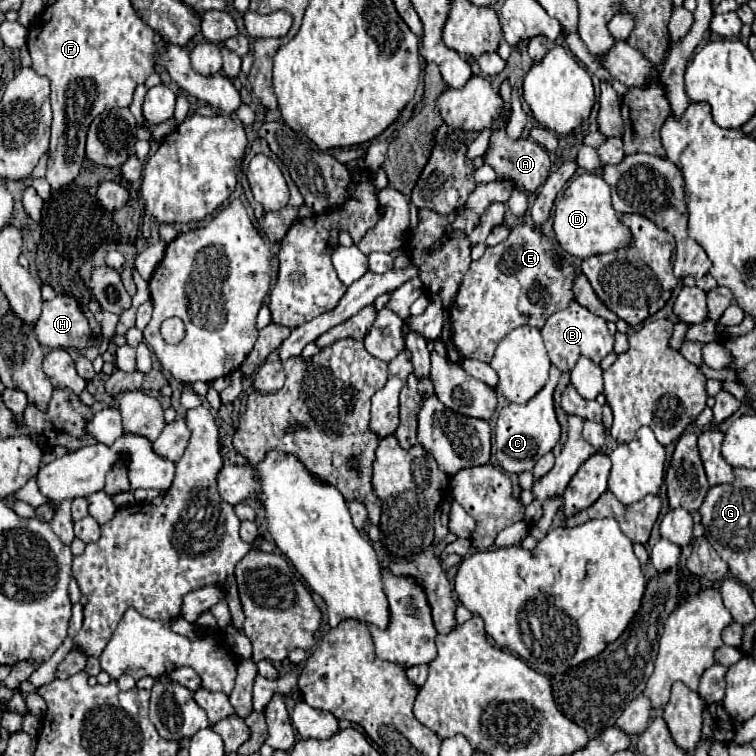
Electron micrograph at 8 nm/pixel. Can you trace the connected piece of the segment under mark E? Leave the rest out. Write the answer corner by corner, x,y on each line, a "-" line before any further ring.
528,224
514,226
510,236
502,244
496,244
494,248
486,248
482,258
474,260
462,278
456,300
450,306
452,338
454,338
458,352
464,358
476,358
482,362
490,362
494,356
496,344
508,332
512,332
514,328
520,328
520,326
542,328
544,322
554,312
564,310
574,300
572,284
578,276
580,276
580,270
572,262
568,262
566,258
556,254
554,244
546,234
542,234
540,230
536,230

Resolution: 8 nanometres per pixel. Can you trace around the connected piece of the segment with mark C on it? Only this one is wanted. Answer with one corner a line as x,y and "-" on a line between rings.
550,368
550,380
548,384
524,406
522,404
506,404
500,414
494,428
494,442
496,442
496,460
508,474
520,474
526,470
532,470
534,464
550,452
560,442
560,424
556,420
554,412
554,388
560,380
558,368

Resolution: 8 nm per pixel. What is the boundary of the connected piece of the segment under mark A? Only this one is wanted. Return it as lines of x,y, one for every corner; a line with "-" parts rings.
498,130
490,136
490,144
488,144
488,150
484,152
484,164
492,166
496,176
502,178
502,180
508,180
512,182
512,186
516,190
522,190
522,192
536,192
548,178
550,174
550,158
548,158
548,152
536,144
534,140
528,140
528,138
510,138
504,130

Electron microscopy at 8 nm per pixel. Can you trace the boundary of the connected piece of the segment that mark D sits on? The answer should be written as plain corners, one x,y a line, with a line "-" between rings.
582,172
570,180
562,200
556,204
554,234
564,252
582,260
626,248
632,242
630,230
620,222
616,210
612,208
610,186
604,182
602,176
592,172

